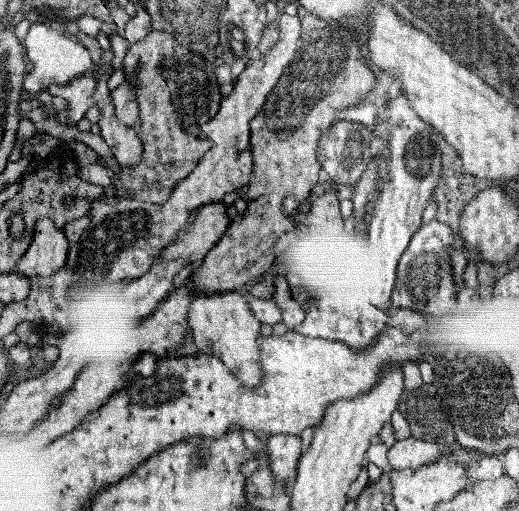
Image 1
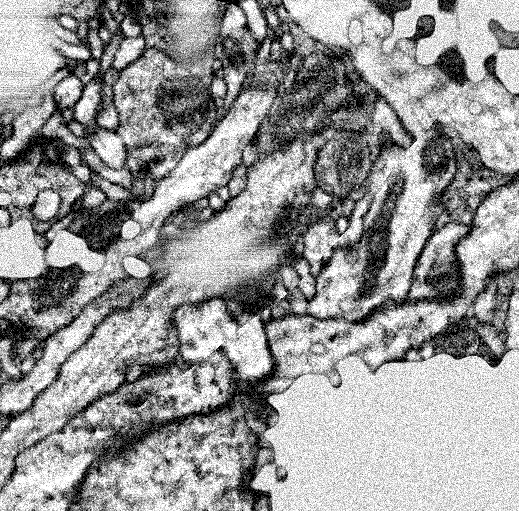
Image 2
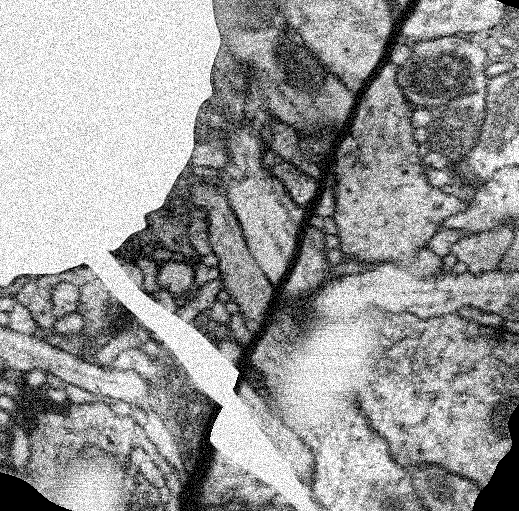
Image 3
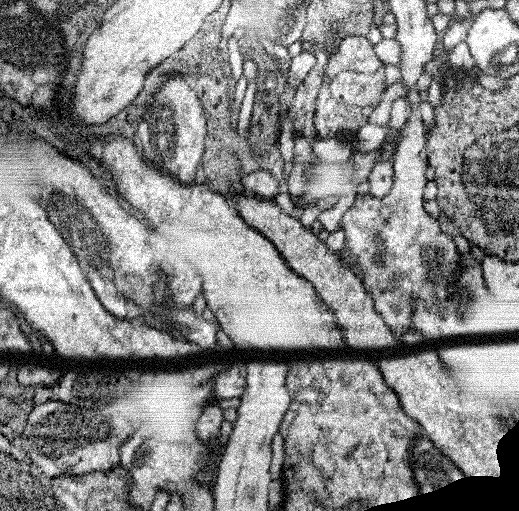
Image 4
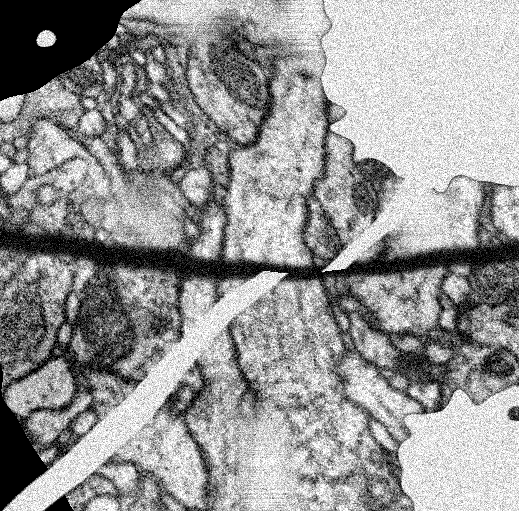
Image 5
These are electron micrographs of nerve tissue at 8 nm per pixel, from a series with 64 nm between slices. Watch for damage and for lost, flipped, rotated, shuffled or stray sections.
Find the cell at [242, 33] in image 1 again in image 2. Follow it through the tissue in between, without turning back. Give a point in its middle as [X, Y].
[236, 49]

